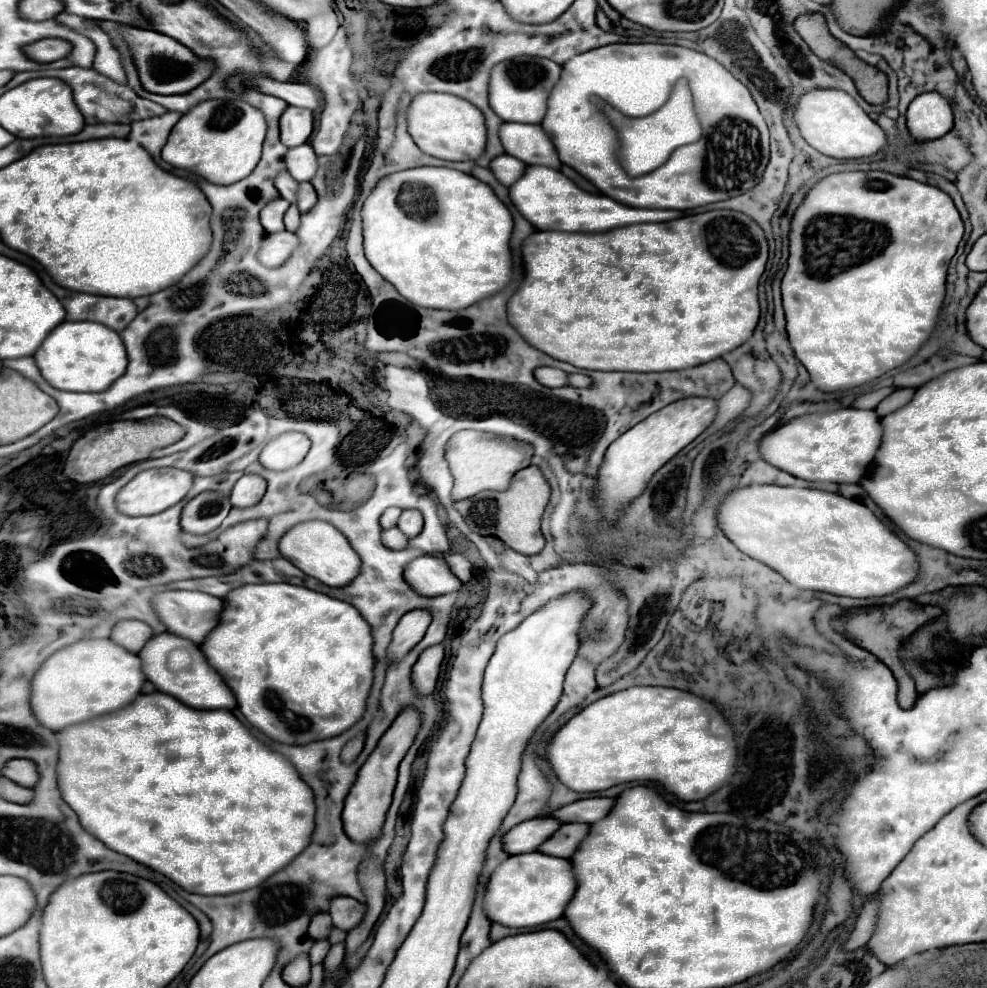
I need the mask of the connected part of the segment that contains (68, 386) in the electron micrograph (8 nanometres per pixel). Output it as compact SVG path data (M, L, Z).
M62 322L42 342L32 356L40 374L50 386L70 392L102 392L118 380L126 366L126 350L118 332L100 326L98 322Z

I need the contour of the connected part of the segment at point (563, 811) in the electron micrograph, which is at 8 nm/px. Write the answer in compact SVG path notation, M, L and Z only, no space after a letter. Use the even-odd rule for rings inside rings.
M582 798L554 810L550 816L558 822L586 822L592 824L604 818L614 806L612 798Z

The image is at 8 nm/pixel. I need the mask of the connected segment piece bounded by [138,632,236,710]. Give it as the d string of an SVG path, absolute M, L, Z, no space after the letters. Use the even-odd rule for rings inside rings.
M162 632L162 634L154 634L146 646L138 652L140 660L142 660L142 672L146 674L146 678L164 694L170 694L174 698L178 698L182 704L190 706L190 708L202 708L202 710L214 710L214 708L226 708L226 710L234 710L236 702L234 702L234 694L230 694L230 688L222 682L222 678L218 678L218 672L214 668L210 668L210 664L206 662L206 658L202 658L200 648L180 636L174 636L170 632ZM176 648L184 648L190 652L192 656L192 664L190 668L182 670L182 672L172 672L166 664L166 658L172 650Z

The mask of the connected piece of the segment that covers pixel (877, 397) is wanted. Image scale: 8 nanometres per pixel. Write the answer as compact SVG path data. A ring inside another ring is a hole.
M894 386L892 388L878 388L878 390L872 390L872 392L868 392L868 394L862 394L860 398L856 398L854 402L852 402L852 406L854 408L874 408L882 398L886 398L888 396L888 392L892 392L894 390Z

